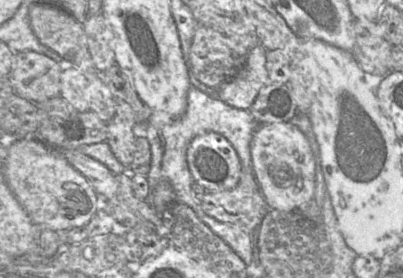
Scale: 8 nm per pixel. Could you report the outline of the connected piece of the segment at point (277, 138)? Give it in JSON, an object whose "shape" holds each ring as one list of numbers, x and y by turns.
{"shape":[[293,122,259,124,250,152,253,173,269,209,292,212,313,200,314,156,306,136]]}

